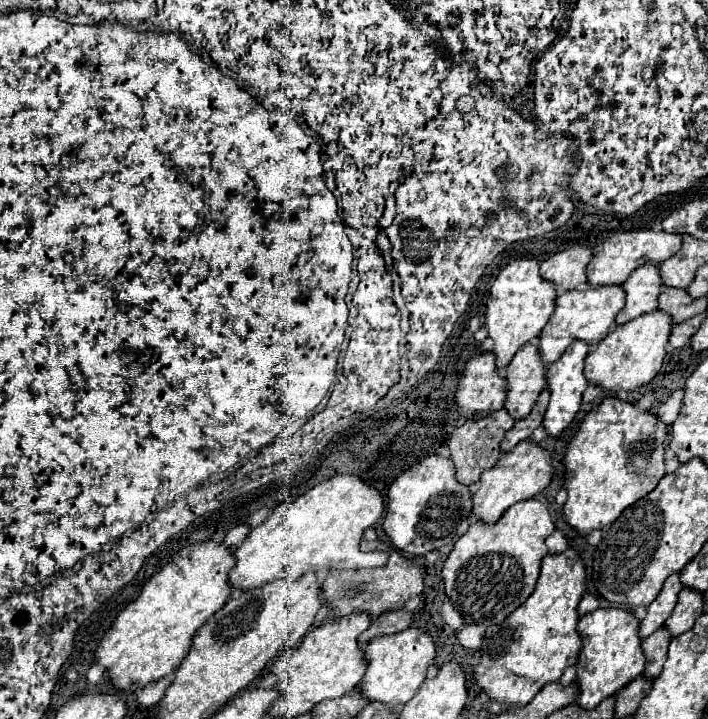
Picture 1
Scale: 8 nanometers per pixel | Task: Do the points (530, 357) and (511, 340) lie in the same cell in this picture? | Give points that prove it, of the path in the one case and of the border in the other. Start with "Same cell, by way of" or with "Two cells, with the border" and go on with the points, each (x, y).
Two cells, with the border (503, 372), (521, 347), (535, 341)

